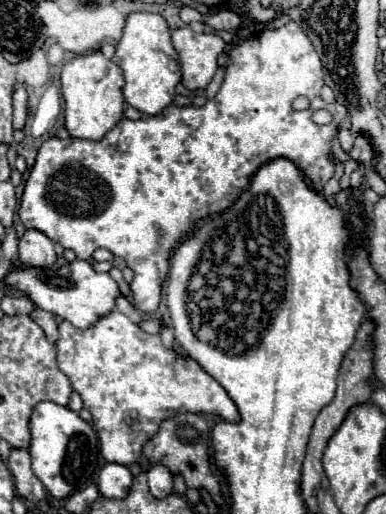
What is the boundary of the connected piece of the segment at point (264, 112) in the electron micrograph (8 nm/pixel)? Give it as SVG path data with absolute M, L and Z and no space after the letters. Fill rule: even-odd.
M288 22L276 30L264 30L230 52L228 72L220 92L204 106L172 104L158 116L140 120L122 118L100 142L48 138L40 146L28 174L18 216L26 228L38 228L50 240L64 248L72 248L80 260L90 260L96 248L106 248L114 256L124 258L128 268L134 270L130 288L136 308L142 312L156 312L174 246L188 236L196 220L204 220L240 198L262 164L274 158L288 158L302 174L308 172L314 190L322 190L334 176L334 160L328 158L332 154L330 142L338 134L338 124L346 118L346 108L342 104L326 104L320 98L322 86L322 62L308 34L304 34L296 22ZM320 108L330 110L334 116L328 126L312 122L312 114Z

